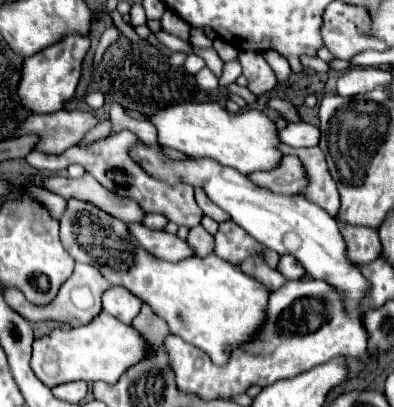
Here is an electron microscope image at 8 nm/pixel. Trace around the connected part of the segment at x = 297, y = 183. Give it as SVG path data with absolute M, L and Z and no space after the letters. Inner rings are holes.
M290 154L284 156L284 162L270 172L260 172L260 174L250 174L250 178L274 192L280 194L300 194L304 186L308 186L308 174L304 164L300 162L298 156Z

